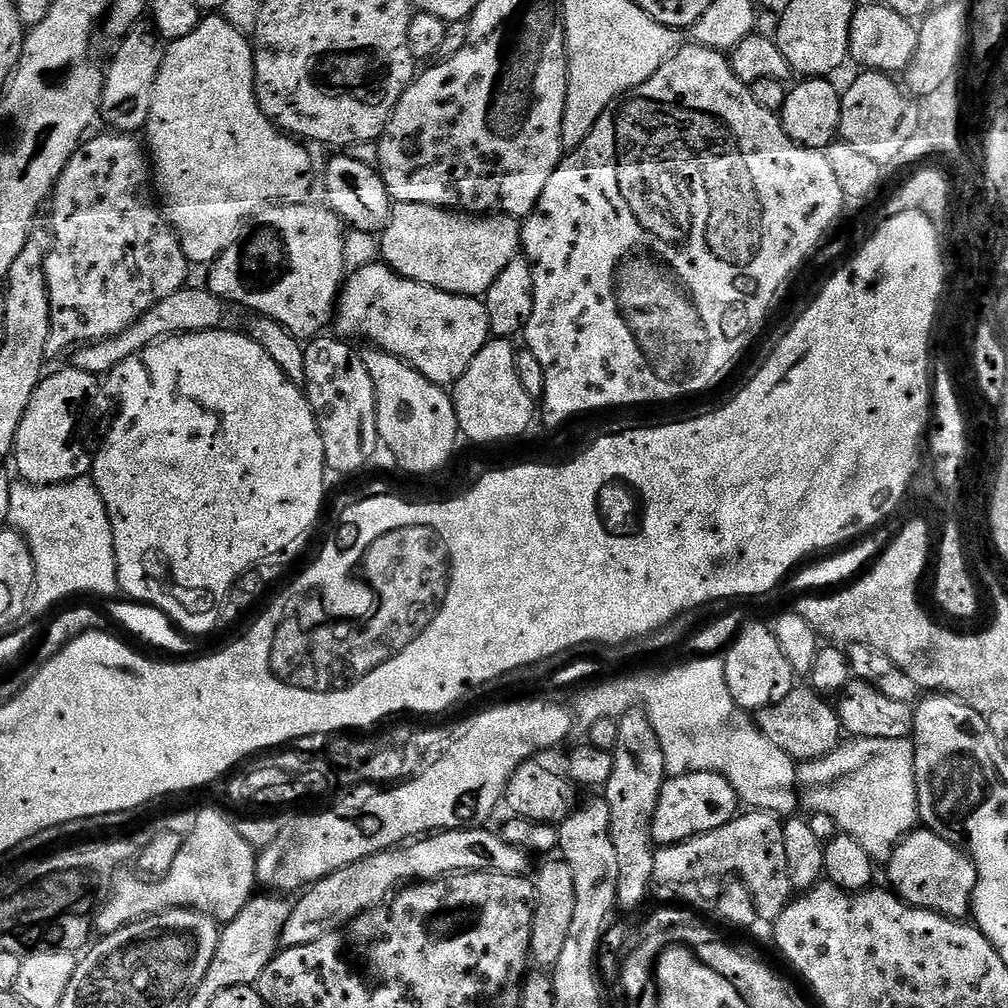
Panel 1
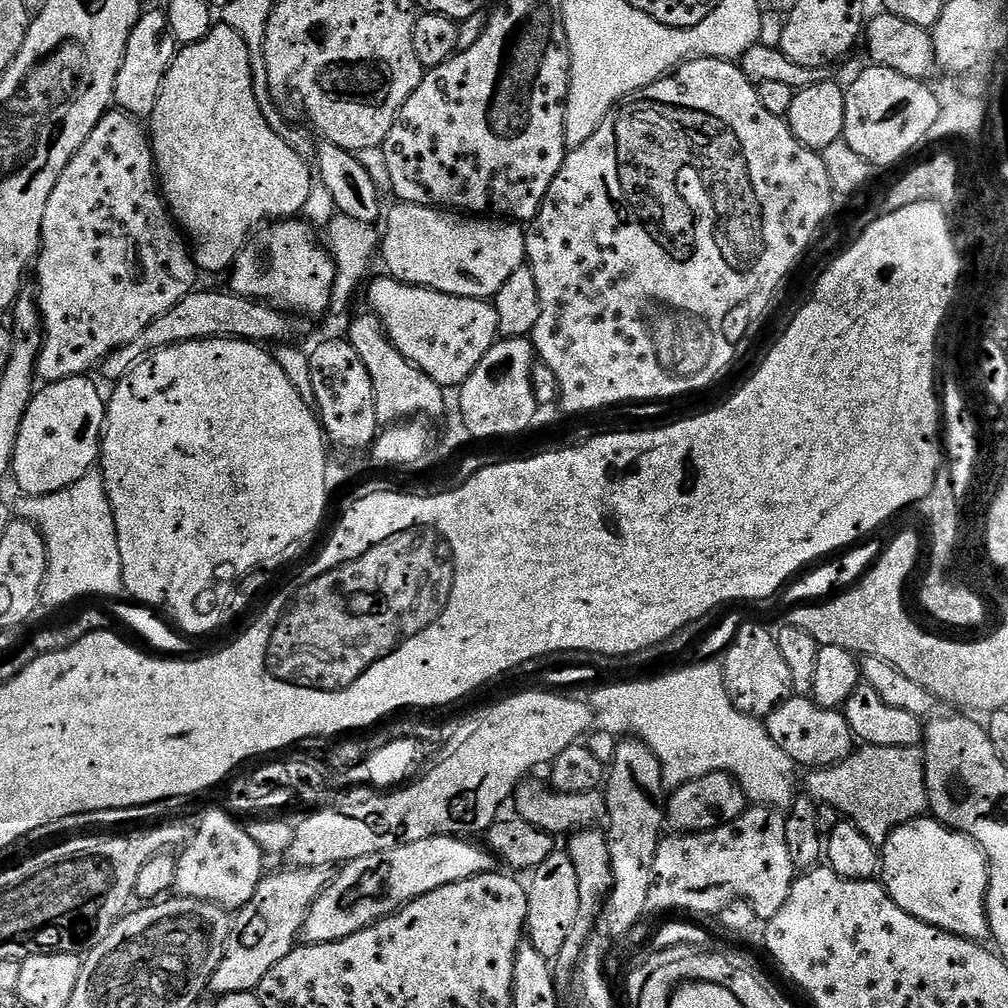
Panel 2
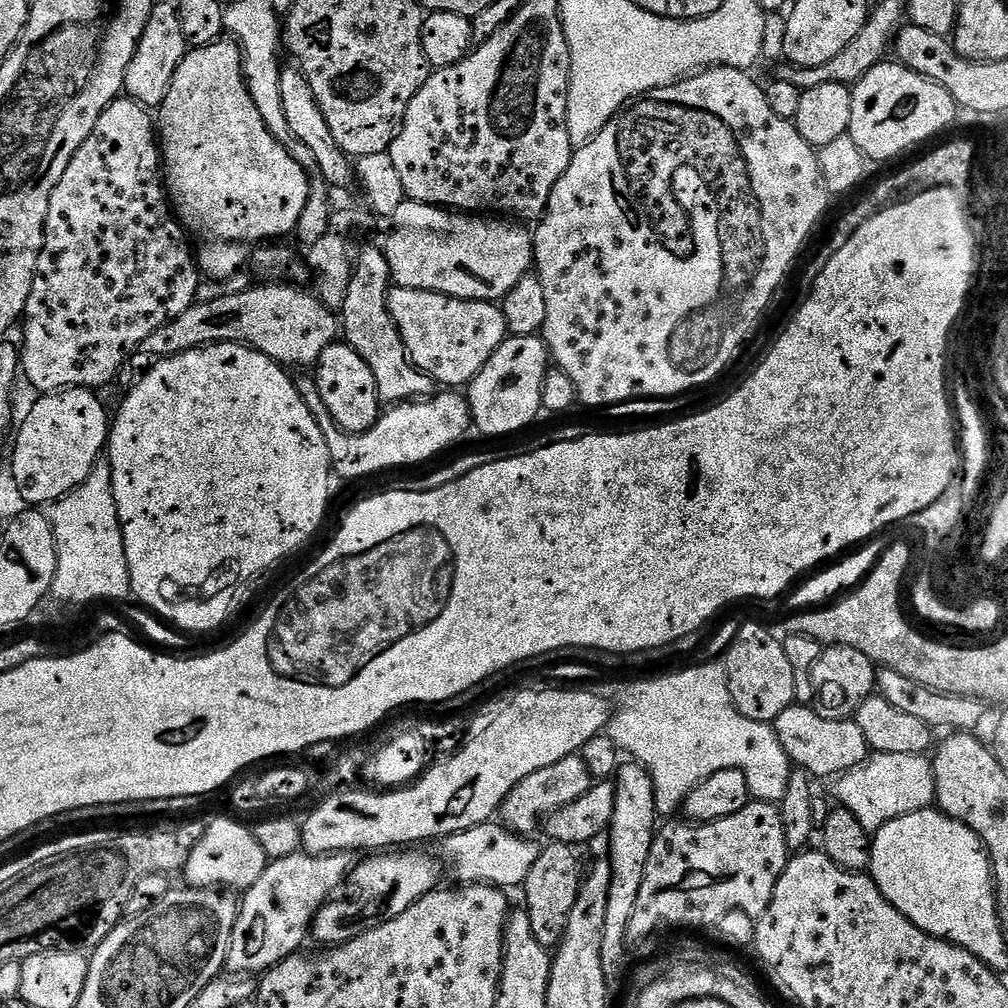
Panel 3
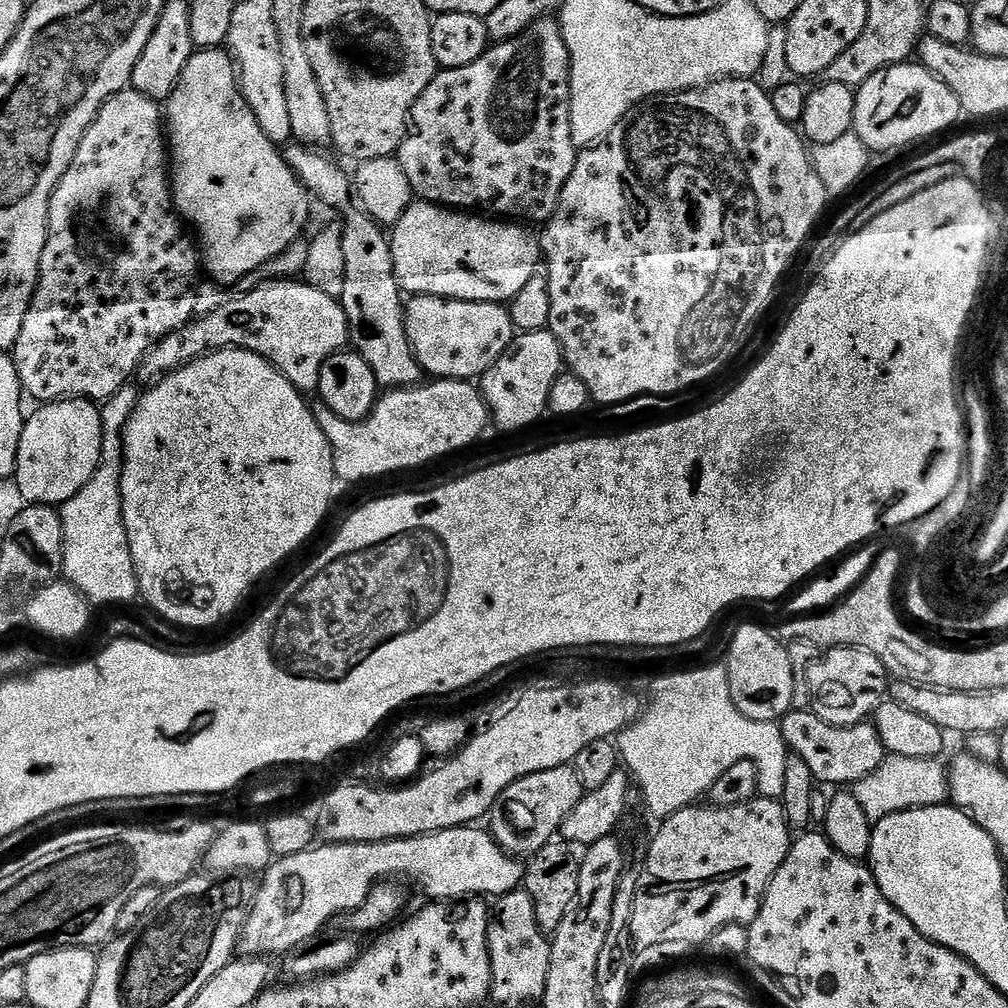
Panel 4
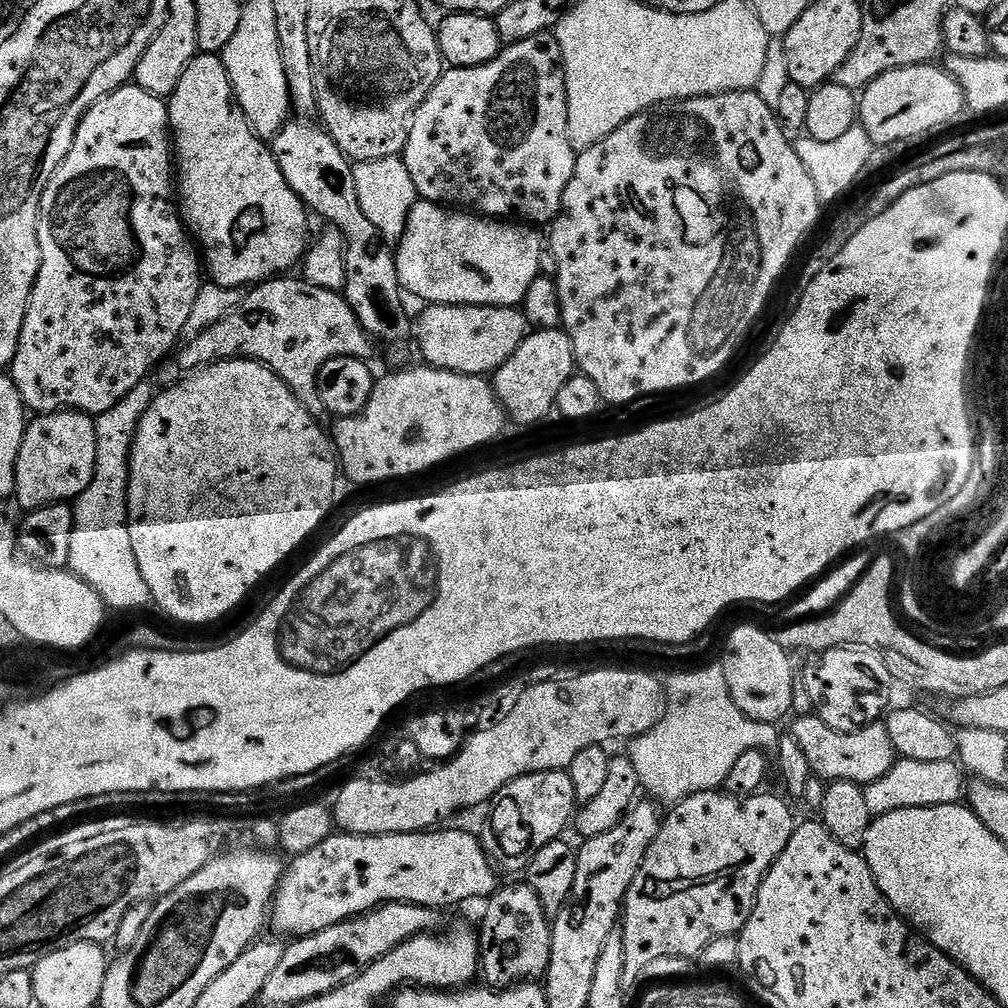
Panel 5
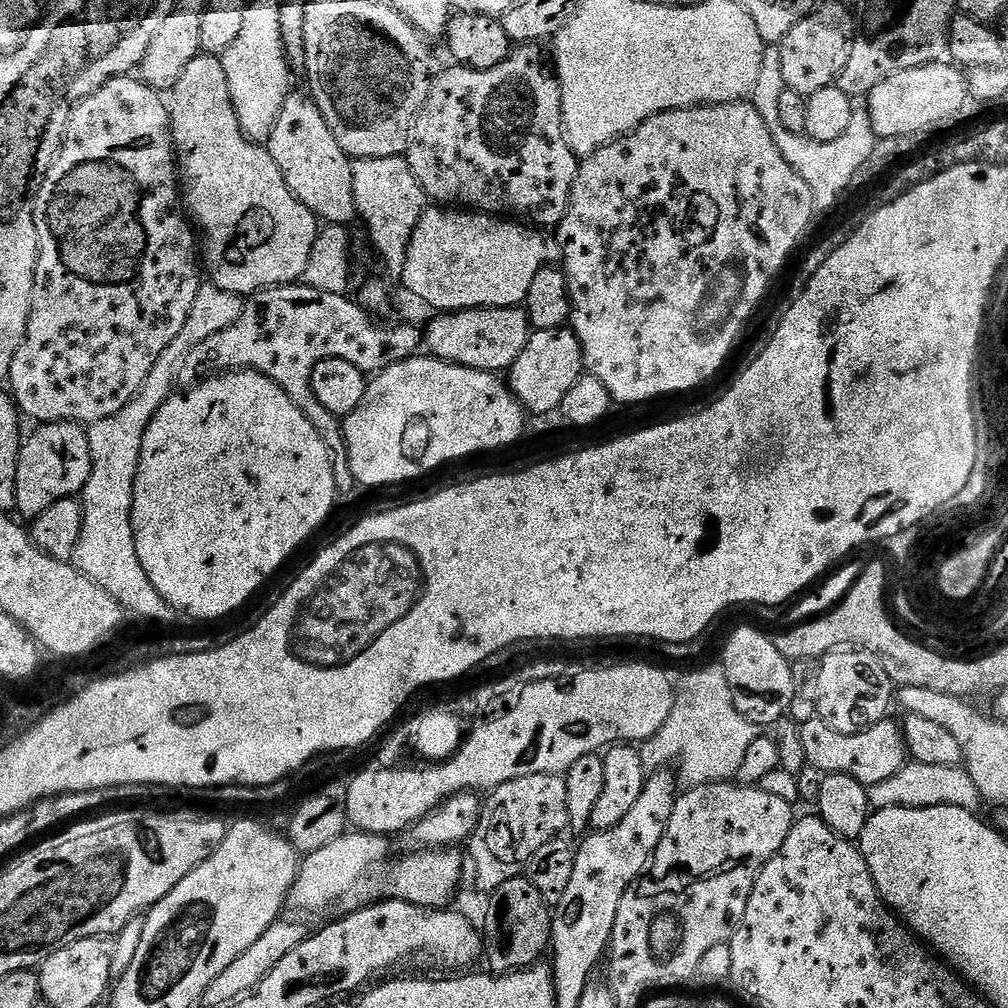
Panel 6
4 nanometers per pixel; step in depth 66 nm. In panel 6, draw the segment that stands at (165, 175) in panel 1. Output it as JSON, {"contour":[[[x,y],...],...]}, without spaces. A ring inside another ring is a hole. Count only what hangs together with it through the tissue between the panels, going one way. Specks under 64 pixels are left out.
{"contour":[[[201,54],[186,66],[182,78],[170,89],[170,115],[182,200],[187,215],[202,233],[202,264],[207,279],[245,298],[267,288],[303,281],[318,235],[318,221],[286,186],[286,178],[282,178],[282,170],[270,158],[267,147],[250,143],[242,134],[219,56]]]}

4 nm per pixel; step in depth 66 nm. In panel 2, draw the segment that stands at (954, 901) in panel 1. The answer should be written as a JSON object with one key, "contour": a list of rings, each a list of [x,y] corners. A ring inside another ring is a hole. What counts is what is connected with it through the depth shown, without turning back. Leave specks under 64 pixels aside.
{"contour":[[[917,818],[911,820],[909,824],[899,824],[888,839],[882,845],[882,883],[884,889],[890,894],[892,901],[902,910],[906,910],[906,914],[910,914],[914,918],[918,918],[922,922],[932,924],[936,928],[946,930],[950,934],[958,934],[967,940],[975,940],[984,942],[989,939],[988,931],[988,857],[985,856],[983,850],[975,844],[968,836],[963,836],[961,832],[953,832],[947,828],[945,824],[940,823],[935,818]]]}

